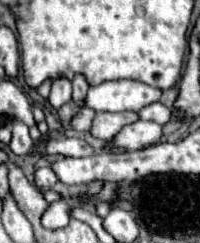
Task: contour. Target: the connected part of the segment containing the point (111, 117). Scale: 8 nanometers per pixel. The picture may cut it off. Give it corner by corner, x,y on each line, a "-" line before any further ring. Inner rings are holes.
100,112
94,118
92,124
92,136
100,138
100,140
110,140
112,136
116,136
120,132
120,128
124,128
126,124
132,124
138,120
136,112

